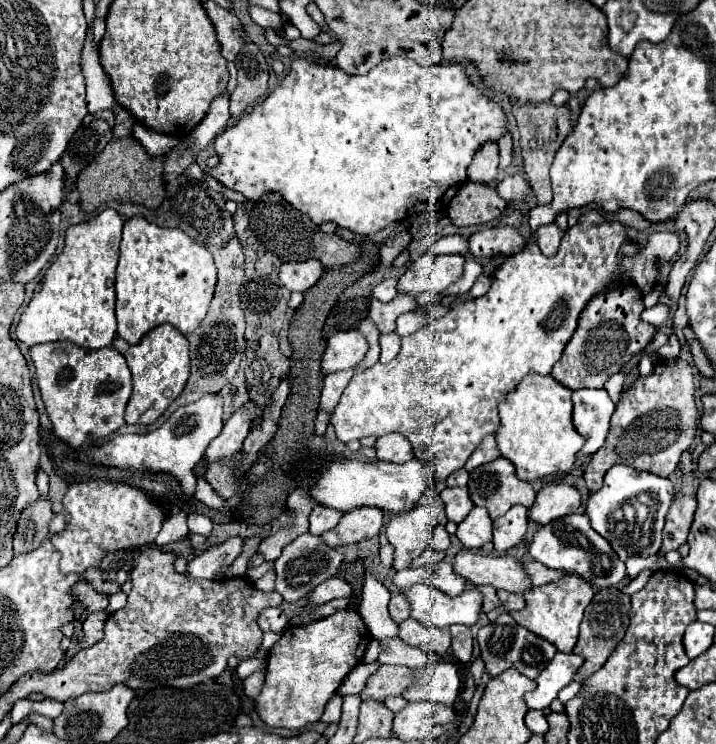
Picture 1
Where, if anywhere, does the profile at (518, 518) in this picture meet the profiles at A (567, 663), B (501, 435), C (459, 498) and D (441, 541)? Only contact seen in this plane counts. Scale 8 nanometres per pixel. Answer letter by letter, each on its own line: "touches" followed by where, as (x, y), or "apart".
A: apart
B: apart
C: apart
D: apart

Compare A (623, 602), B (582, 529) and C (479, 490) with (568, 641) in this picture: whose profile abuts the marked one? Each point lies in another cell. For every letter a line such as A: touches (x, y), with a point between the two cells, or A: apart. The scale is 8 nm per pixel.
A: touches (581, 621)
B: touches (583, 579)
C: apart

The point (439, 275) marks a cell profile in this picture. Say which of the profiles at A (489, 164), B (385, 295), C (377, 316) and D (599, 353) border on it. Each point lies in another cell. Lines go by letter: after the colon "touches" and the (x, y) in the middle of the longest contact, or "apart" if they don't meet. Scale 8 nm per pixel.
A: apart
B: touches (396, 286)
C: touches (407, 293)
D: apart

